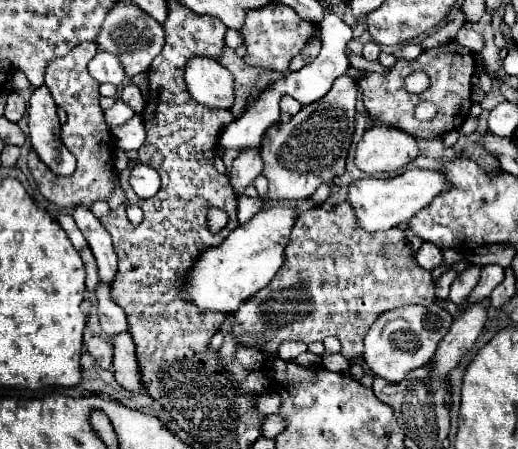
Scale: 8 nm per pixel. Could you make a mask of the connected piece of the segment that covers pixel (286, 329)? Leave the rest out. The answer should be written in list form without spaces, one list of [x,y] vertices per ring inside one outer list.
[[[340,203],[332,211],[314,207],[300,213],[284,251],[284,265],[264,289],[254,293],[254,297],[246,299],[232,313],[232,337],[246,347],[254,347],[268,357],[276,357],[278,347],[286,339],[312,343],[324,341],[328,335],[334,335],[340,339],[342,355],[346,359],[360,357],[364,351],[362,339],[380,313],[402,305],[430,305],[434,301],[432,275],[414,261],[412,251],[406,247],[406,241],[406,233],[398,227],[382,233],[368,233],[360,229],[348,203]]]

